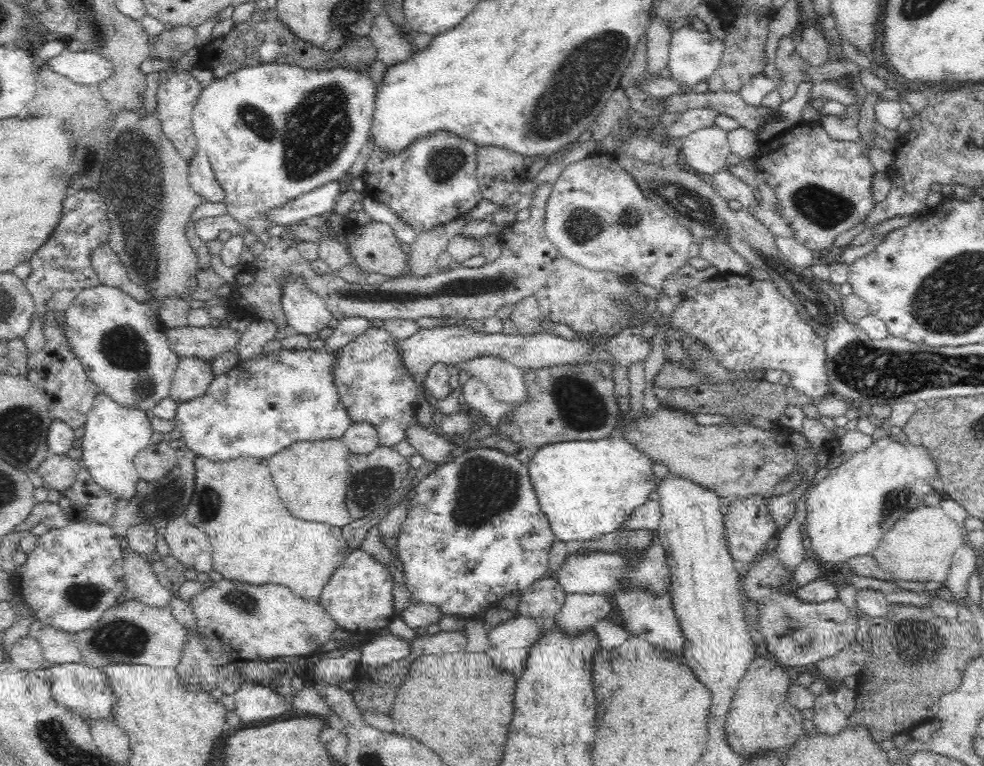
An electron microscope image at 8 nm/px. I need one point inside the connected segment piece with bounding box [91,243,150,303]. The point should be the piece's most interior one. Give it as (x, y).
(108, 268)

